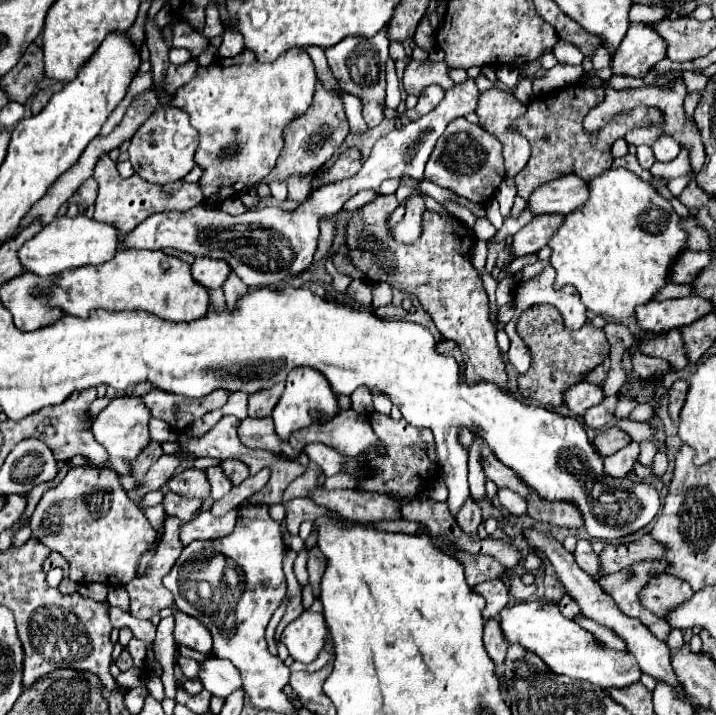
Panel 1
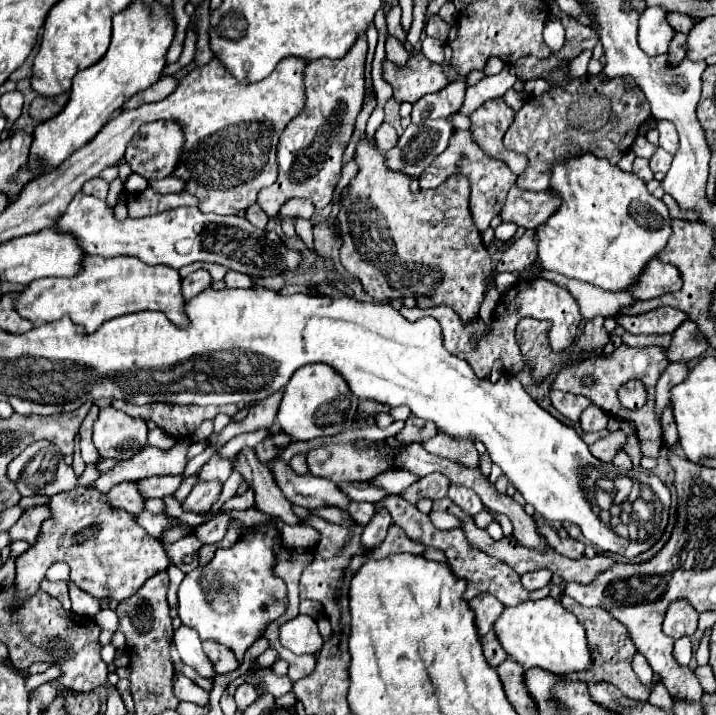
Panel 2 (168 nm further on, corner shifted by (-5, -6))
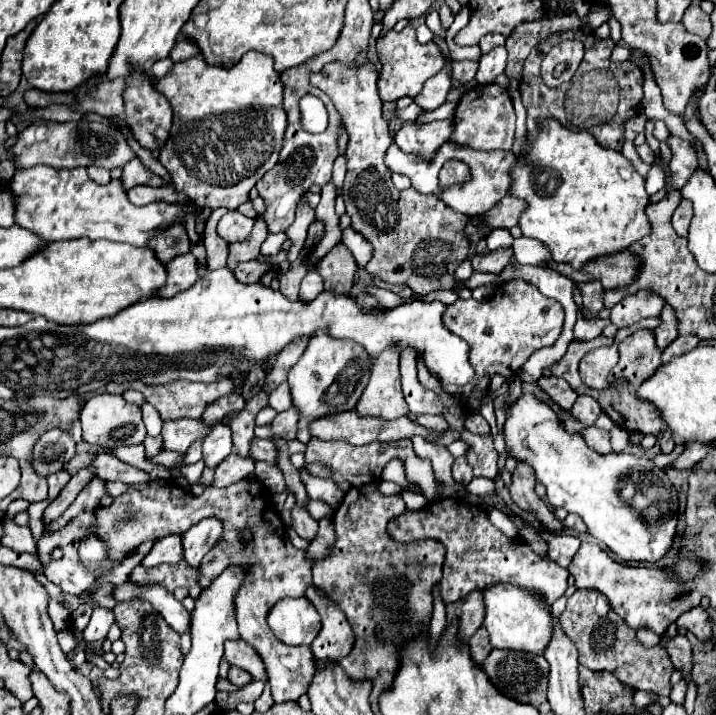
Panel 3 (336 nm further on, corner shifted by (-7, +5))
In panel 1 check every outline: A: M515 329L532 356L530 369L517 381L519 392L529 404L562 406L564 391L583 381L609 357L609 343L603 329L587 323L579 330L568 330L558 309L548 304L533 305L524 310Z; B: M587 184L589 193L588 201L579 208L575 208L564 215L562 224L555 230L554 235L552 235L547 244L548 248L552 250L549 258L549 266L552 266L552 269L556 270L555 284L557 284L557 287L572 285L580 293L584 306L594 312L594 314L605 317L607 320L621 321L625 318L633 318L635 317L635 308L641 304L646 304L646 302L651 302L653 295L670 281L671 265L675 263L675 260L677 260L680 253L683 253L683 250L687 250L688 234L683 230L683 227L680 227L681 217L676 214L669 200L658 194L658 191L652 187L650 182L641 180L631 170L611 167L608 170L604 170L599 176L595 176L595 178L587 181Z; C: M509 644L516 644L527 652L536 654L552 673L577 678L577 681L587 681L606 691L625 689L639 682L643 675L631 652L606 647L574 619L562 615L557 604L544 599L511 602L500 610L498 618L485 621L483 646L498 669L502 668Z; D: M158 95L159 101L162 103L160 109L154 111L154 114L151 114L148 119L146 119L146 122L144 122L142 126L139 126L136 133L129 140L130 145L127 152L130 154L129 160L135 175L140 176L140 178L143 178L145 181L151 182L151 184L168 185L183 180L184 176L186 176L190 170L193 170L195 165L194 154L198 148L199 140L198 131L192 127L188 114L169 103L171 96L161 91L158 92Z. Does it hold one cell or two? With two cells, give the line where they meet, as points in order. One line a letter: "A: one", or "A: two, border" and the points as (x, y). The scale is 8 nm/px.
A: one
B: one
C: two, border (498, 618), (503, 639), (509, 643)
D: one

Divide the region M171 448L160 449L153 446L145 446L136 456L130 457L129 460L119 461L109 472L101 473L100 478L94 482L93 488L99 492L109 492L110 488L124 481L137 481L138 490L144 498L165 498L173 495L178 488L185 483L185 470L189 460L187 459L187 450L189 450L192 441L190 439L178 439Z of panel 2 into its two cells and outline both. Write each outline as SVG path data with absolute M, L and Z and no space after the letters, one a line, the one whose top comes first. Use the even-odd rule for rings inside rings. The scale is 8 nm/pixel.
M178 439L174 444L173 447L164 450L154 448L150 445L145 446L136 456L130 457L129 460L119 461L119 464L115 465L112 470L101 473L100 478L94 482L92 487L99 490L99 492L106 493L109 492L110 488L113 488L113 486L117 484L124 483L124 481L138 481L159 475L183 474L189 462L187 459L187 450L189 450L192 441L190 439Z
M159 475L148 479L138 480L138 490L144 498L165 498L173 495L178 488L185 483L185 476L180 475Z

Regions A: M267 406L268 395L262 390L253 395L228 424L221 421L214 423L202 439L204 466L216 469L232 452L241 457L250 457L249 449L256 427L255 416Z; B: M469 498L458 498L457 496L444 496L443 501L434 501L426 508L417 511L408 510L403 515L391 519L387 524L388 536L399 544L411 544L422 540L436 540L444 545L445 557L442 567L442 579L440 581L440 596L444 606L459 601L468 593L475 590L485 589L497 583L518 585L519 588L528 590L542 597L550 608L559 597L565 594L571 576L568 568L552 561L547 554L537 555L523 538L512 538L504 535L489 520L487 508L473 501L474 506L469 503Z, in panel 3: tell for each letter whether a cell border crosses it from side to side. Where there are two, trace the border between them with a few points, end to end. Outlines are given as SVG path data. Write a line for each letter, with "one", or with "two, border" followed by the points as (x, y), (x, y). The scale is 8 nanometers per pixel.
A: two, border (228, 424), (227, 426), (231, 431), (233, 451)
B: one

